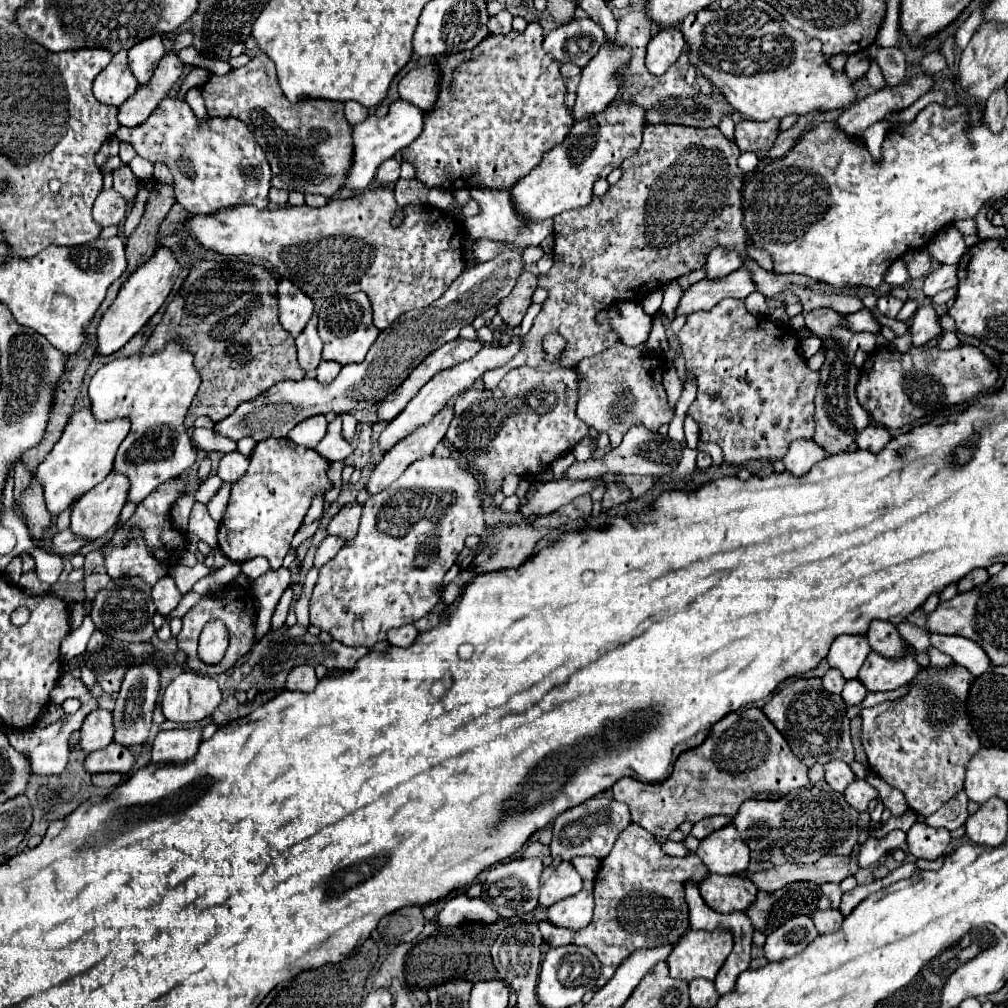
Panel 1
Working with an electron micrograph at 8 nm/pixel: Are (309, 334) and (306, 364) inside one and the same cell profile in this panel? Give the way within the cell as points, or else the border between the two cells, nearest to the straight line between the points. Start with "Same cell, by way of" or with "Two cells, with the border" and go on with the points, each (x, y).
Same cell, by way of (314, 356)

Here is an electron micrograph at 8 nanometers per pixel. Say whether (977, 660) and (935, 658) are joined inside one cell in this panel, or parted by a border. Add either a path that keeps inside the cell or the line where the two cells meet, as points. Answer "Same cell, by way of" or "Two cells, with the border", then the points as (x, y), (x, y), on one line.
Two cells, with the border (931, 646), (934, 646), (936, 649), (939, 649), (942, 653), (946, 653), (946, 655), (949, 655), (953, 659), (953, 664)

